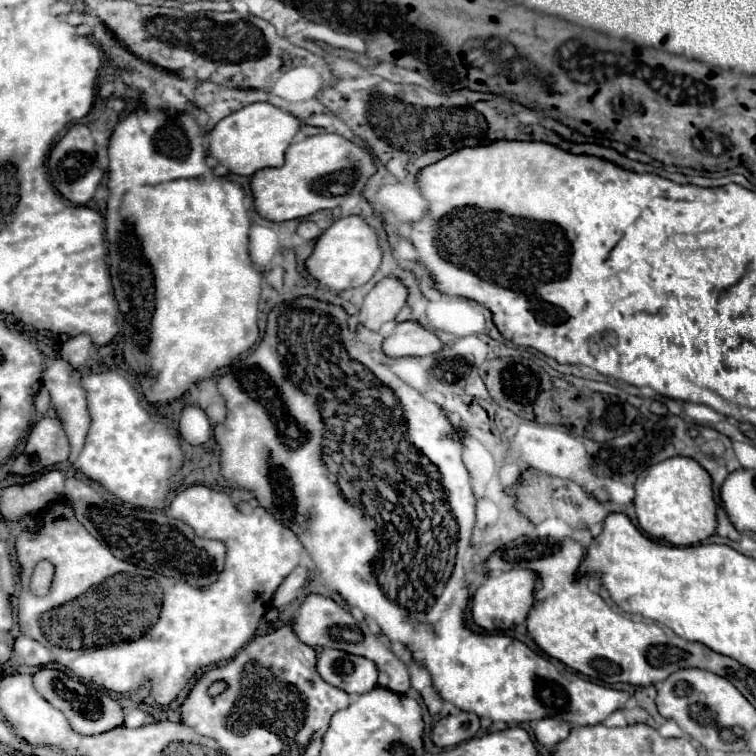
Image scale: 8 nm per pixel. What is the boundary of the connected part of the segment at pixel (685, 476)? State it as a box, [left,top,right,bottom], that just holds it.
[635,457,717,545]

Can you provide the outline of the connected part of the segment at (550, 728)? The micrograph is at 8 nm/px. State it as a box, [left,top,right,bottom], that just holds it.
[535,717,571,747]

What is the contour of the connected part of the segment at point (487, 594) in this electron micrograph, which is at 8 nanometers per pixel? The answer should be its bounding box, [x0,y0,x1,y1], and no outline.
[473,569,539,631]

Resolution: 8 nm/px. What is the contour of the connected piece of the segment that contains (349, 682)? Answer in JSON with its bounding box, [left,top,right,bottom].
[317,649,377,693]

